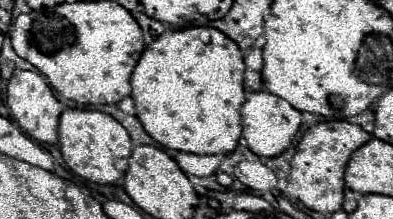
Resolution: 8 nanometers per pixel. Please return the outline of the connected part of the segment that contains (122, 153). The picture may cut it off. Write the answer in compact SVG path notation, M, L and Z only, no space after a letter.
M66 109L60 117L60 145L68 167L82 179L110 185L128 171L132 141L128 131L110 115L94 109Z

